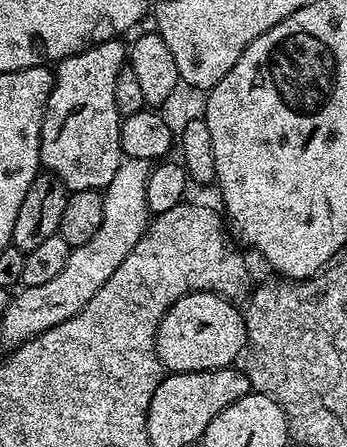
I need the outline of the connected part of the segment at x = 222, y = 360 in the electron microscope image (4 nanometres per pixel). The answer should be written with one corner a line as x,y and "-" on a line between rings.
195,291
193,295
184,295
162,317
156,334
156,352
161,363
169,372
178,371
213,371
219,367
230,367
236,358
245,354
248,345
246,325
241,308
233,300
223,299
210,291

